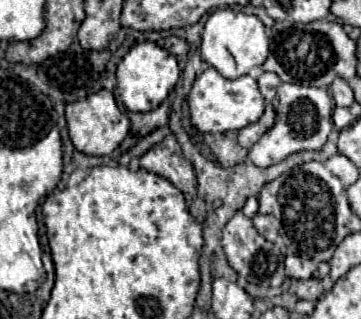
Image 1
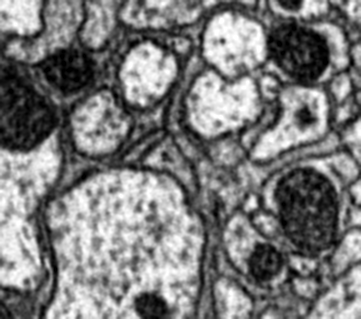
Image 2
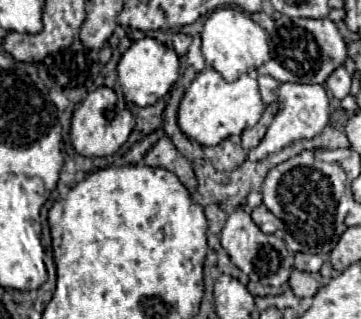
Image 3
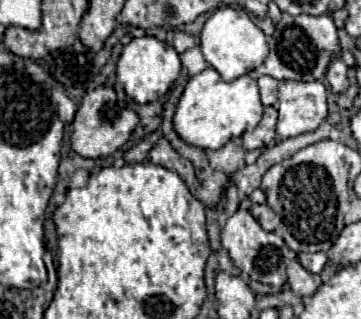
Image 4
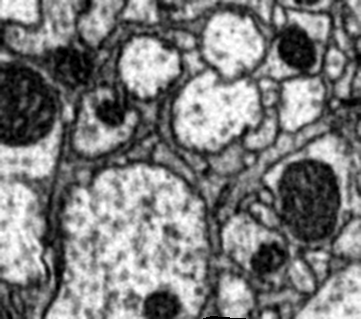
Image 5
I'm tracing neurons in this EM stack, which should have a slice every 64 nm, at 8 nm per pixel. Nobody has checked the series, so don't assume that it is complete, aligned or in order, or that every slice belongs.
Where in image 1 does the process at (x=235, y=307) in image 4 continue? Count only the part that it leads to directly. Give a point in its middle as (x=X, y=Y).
(x=232, y=306)

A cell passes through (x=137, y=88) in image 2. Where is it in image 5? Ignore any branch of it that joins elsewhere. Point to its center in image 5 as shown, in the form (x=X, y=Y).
(x=147, y=65)

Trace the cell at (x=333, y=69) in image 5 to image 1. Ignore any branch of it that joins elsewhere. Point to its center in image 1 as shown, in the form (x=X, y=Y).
(x=342, y=93)

